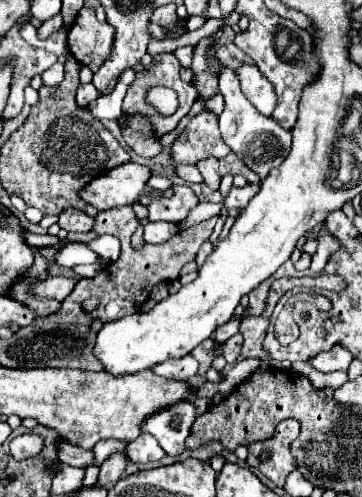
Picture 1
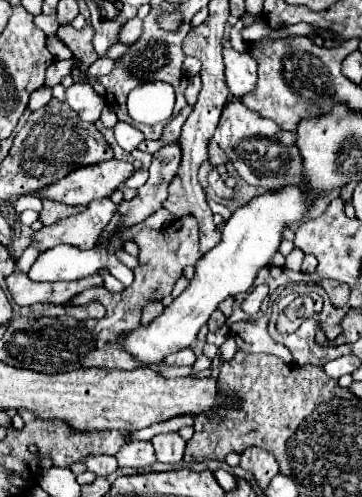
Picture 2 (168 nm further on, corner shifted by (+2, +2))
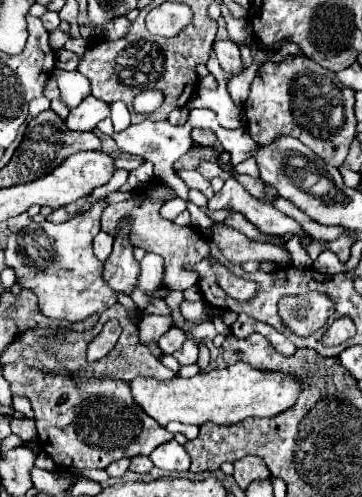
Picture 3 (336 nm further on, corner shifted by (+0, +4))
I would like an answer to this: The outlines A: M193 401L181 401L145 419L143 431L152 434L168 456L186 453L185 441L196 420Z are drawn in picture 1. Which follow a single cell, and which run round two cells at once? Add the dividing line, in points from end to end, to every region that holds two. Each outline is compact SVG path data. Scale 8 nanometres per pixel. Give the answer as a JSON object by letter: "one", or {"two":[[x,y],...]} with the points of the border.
{"A":"one"}

